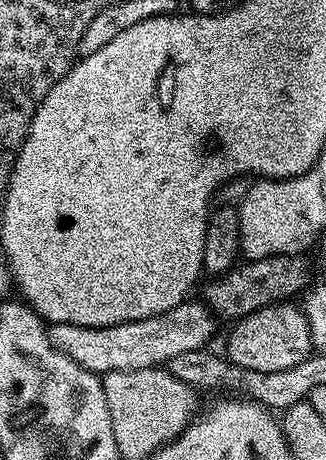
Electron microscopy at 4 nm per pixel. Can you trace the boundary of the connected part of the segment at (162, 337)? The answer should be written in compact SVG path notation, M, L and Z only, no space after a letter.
M190 298L152 318L99 328L50 324L48 331L56 350L72 358L72 362L84 366L84 370L105 374L116 370L144 370L169 365L176 354L188 354L192 350L207 347L214 336L214 323L216 317L209 307L202 302L197 304L194 298Z

